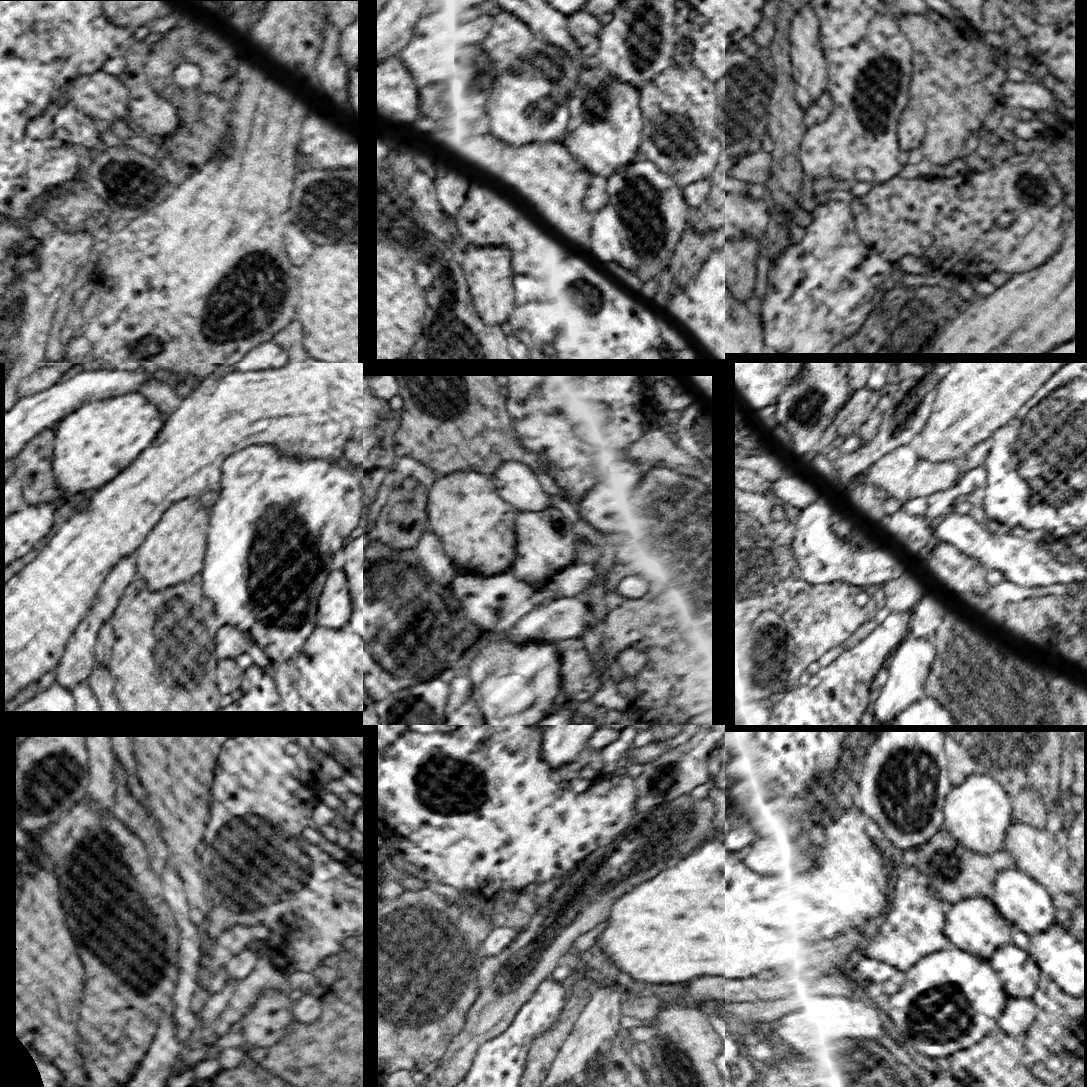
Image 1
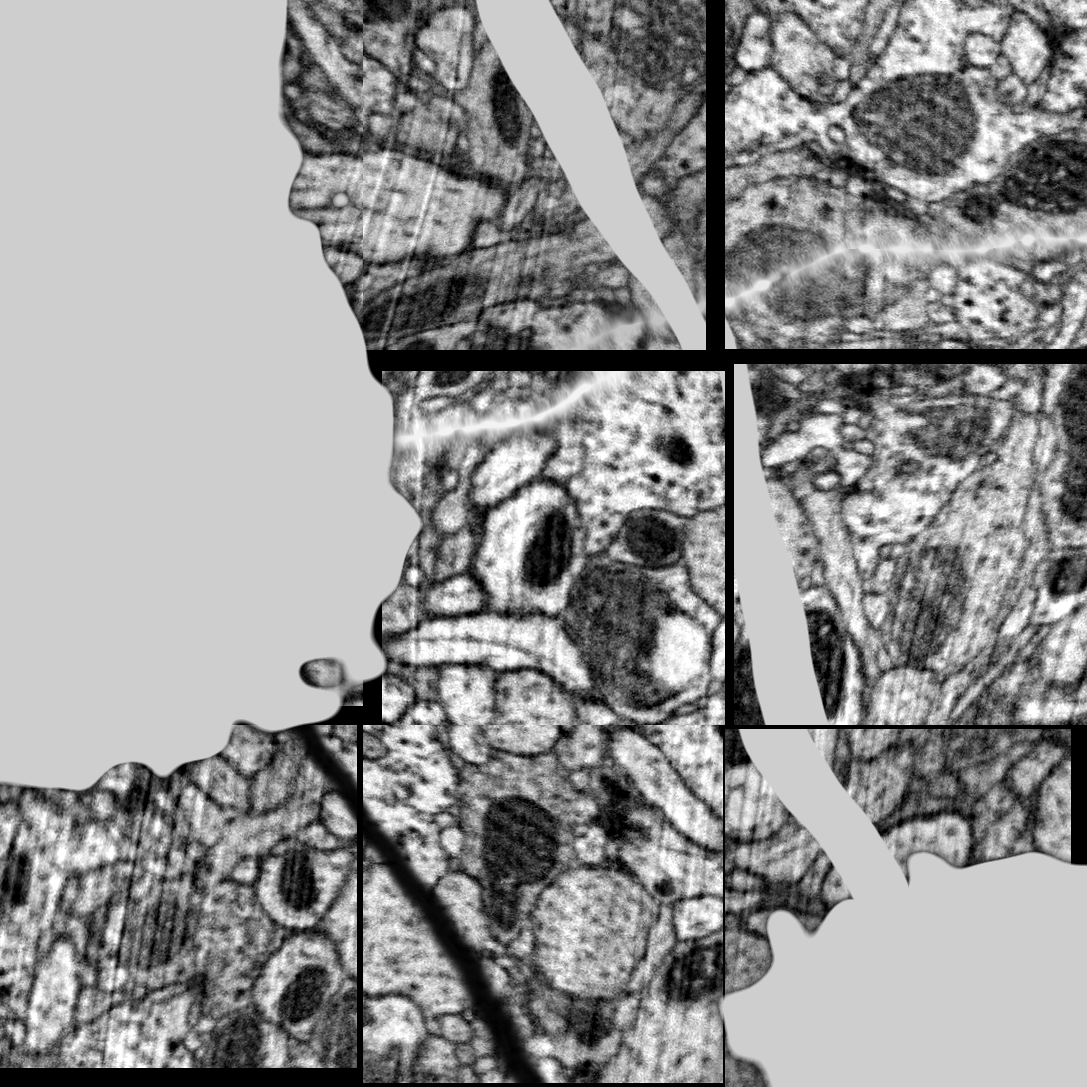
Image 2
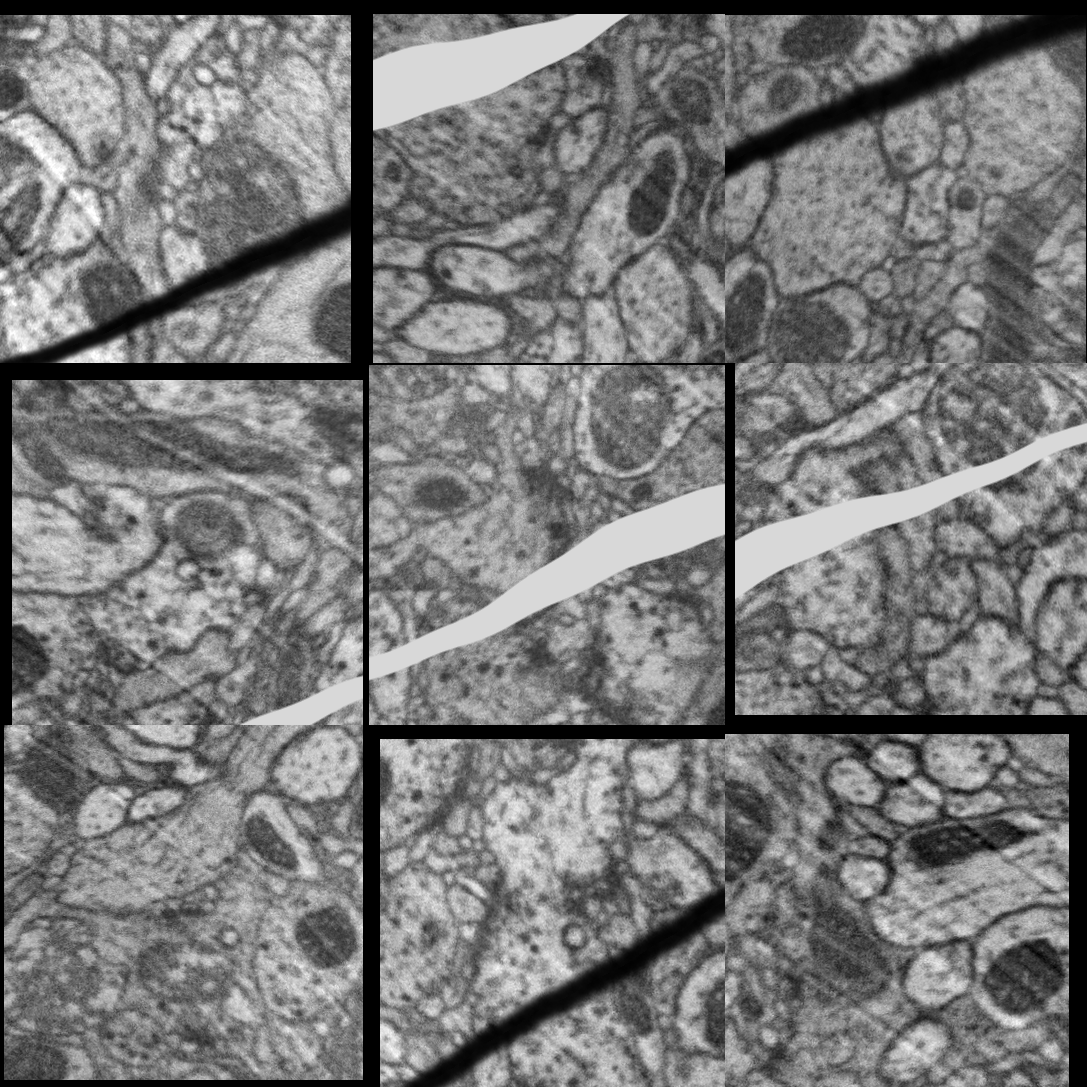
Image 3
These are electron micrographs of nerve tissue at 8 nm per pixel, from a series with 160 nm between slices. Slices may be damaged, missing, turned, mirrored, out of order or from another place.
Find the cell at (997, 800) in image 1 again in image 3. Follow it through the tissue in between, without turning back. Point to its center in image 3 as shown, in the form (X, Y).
(863, 878)

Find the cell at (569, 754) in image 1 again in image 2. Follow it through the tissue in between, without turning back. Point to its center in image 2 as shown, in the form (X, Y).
(502, 473)

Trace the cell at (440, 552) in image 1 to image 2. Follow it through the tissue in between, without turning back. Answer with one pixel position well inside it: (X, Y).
(596, 719)

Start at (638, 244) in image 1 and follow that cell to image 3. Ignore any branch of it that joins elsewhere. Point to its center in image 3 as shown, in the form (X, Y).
(741, 198)

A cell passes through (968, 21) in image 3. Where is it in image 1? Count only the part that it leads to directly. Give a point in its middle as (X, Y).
(515, 482)

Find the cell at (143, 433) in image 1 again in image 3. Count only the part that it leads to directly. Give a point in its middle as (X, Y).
(325, 764)

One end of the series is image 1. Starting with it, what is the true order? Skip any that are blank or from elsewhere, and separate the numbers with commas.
1, 2, 3

